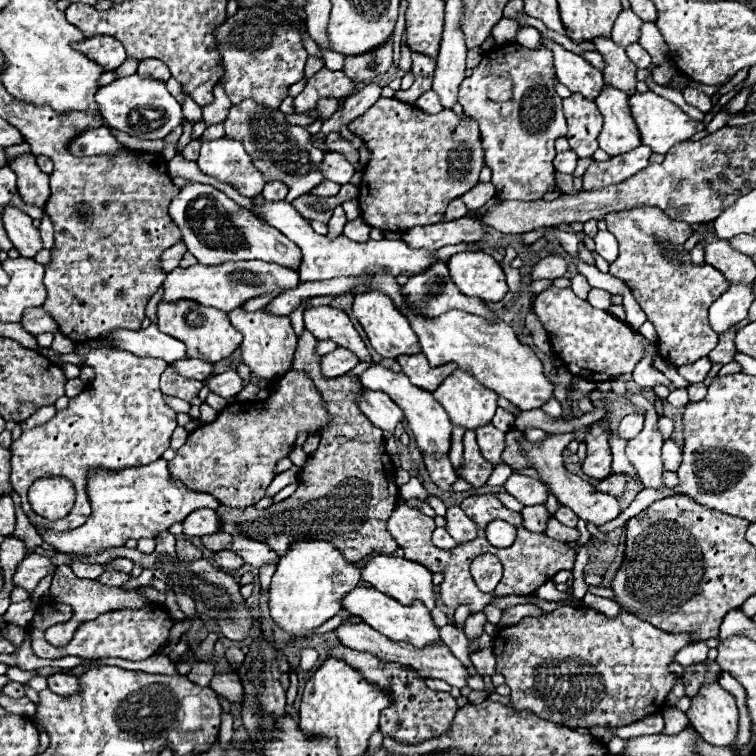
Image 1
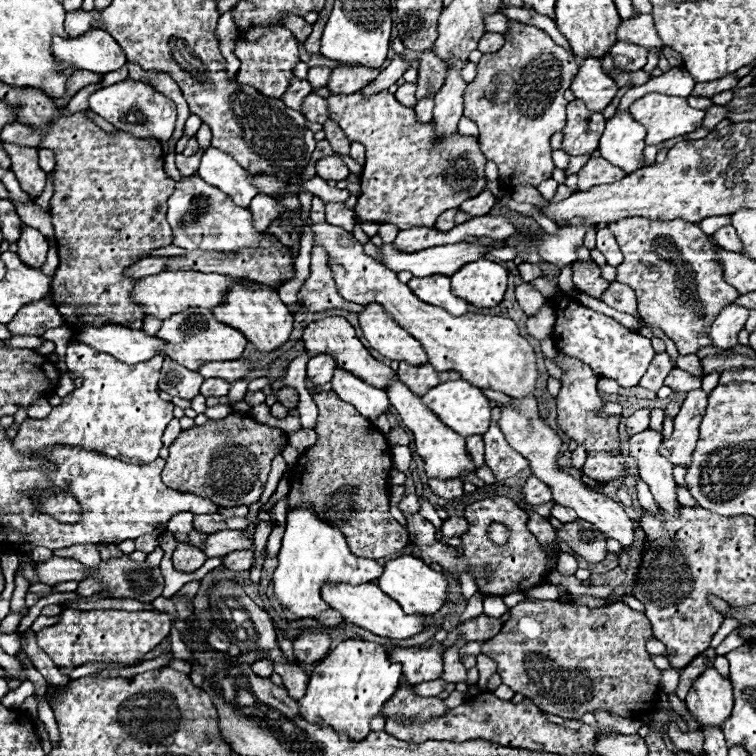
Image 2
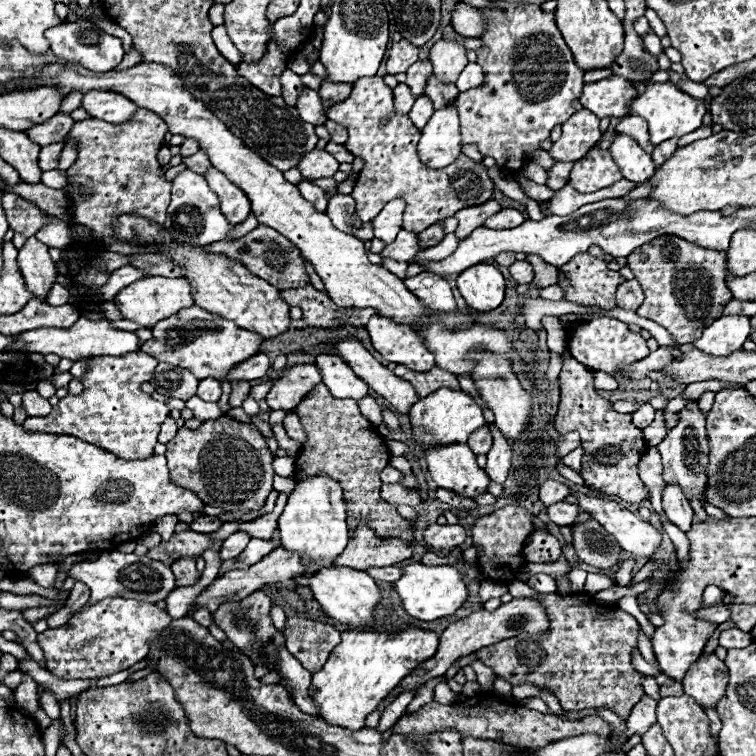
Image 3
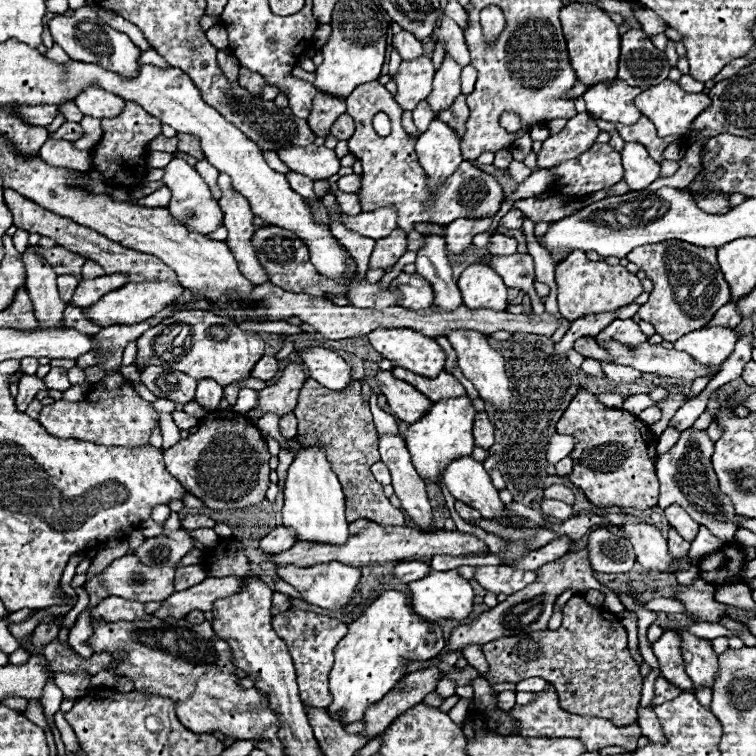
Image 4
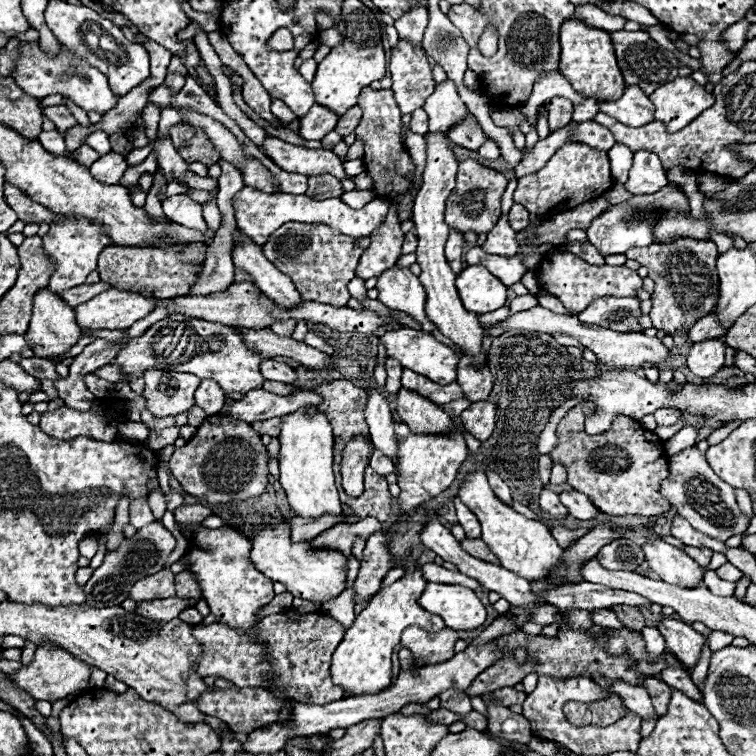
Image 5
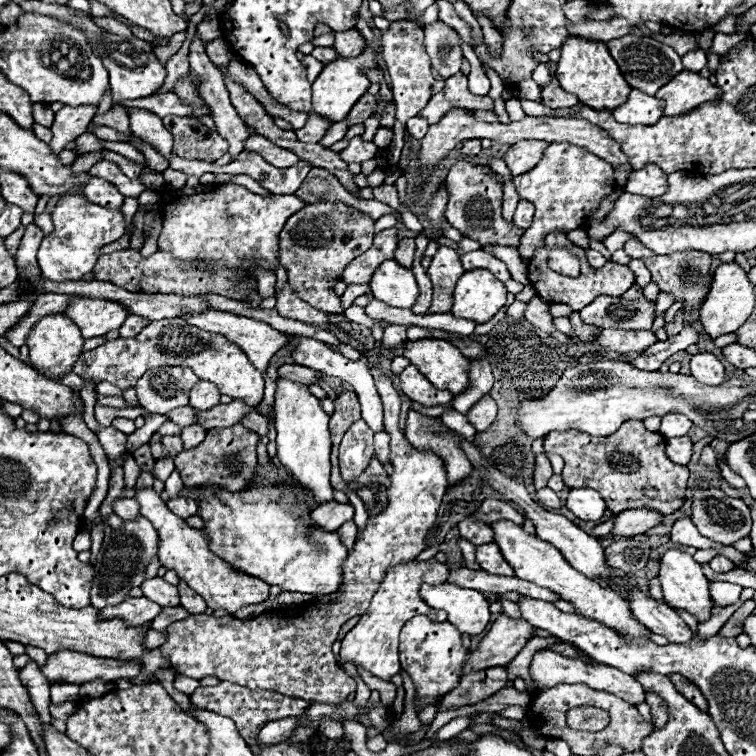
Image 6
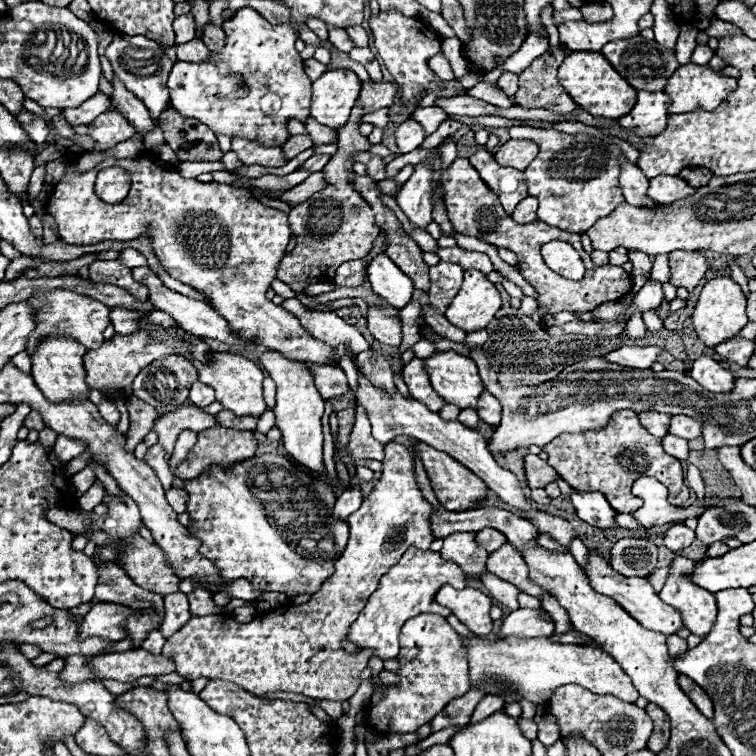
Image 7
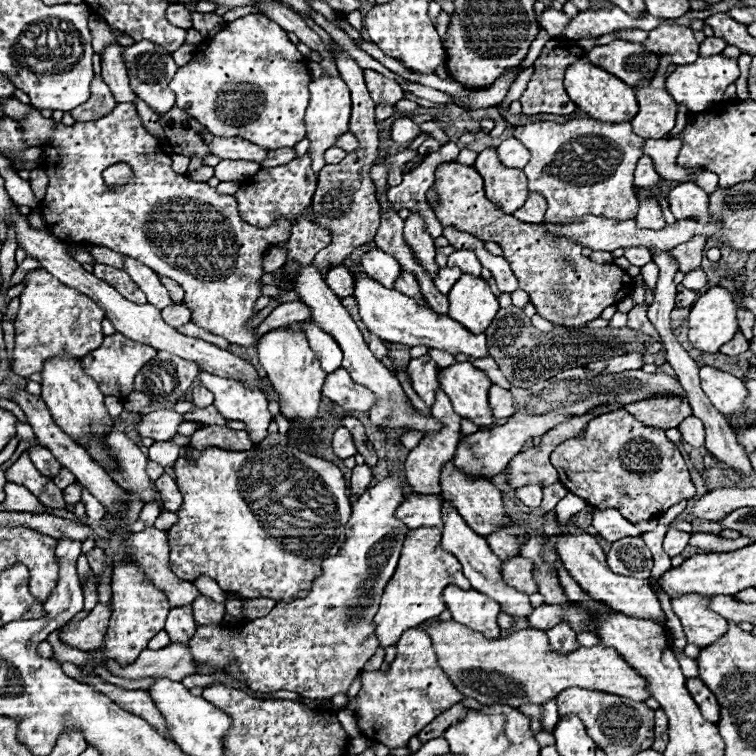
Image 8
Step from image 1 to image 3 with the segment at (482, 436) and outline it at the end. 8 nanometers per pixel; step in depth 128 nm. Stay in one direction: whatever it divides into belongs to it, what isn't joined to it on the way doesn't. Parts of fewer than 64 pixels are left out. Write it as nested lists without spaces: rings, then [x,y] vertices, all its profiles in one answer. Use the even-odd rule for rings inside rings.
[[[490,424],[490,432],[492,432],[492,438],[494,438],[494,444],[492,444],[490,452],[486,454],[488,456],[486,474],[490,476],[490,480],[502,484],[508,476],[510,466],[512,466],[512,450],[510,450],[508,440],[500,434],[500,430],[494,424]]]

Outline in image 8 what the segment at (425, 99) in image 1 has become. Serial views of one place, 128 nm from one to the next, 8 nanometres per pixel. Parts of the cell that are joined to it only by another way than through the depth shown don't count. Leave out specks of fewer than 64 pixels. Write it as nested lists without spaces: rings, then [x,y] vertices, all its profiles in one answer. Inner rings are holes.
[[[402,118],[402,120],[396,120],[392,126],[390,126],[390,134],[392,134],[392,140],[402,144],[402,142],[412,142],[414,138],[418,138],[422,132],[418,128],[418,124],[414,124],[412,120],[408,118]]]

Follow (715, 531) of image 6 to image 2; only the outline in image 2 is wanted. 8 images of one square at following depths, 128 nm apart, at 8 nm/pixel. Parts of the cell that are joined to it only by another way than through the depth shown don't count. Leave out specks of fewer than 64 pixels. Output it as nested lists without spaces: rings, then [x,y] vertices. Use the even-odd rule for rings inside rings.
[[[692,390],[688,392],[678,416],[674,418],[674,434],[670,440],[660,444],[660,454],[666,456],[672,464],[690,466],[692,452],[698,440],[698,424],[706,408],[706,392]]]

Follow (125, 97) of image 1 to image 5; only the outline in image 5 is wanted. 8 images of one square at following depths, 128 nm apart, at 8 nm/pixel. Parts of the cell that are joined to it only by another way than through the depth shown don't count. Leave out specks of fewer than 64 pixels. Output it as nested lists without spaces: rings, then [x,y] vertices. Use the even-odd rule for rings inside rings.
[[[20,42],[20,50],[22,50],[22,56],[16,62],[14,80],[26,94],[30,94],[34,98],[62,94],[62,96],[68,96],[72,102],[76,102],[82,110],[86,110],[86,112],[92,110],[92,112],[100,112],[100,114],[106,114],[116,106],[118,96],[110,90],[108,78],[98,68],[76,60],[66,48],[62,48],[60,56],[54,60],[46,58],[38,44]]]

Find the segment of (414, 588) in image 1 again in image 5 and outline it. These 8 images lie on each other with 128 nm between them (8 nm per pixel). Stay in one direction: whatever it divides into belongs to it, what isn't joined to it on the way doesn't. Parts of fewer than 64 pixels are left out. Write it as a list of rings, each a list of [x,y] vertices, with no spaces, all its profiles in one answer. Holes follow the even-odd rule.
[[[428,582],[420,604],[424,610],[438,614],[454,630],[472,630],[486,620],[486,608],[474,590],[458,584]]]

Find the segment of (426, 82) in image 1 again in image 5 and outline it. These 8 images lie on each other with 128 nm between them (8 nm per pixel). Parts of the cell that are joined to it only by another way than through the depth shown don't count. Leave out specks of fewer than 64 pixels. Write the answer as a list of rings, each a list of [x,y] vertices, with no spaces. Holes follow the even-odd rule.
[[[468,116],[464,122],[458,122],[450,128],[448,138],[468,150],[478,150],[484,142],[486,142],[486,134],[480,130],[478,122],[474,120],[474,116]]]

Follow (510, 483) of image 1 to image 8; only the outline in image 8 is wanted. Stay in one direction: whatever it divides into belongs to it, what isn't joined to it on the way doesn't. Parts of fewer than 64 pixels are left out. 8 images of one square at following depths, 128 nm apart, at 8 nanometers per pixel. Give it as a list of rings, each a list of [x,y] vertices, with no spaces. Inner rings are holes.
[[[592,508],[592,526],[598,530],[598,534],[608,540],[608,542],[616,542],[622,536],[642,536],[642,532],[630,522],[624,520],[624,516],[620,516],[620,512],[616,512],[614,508]]]

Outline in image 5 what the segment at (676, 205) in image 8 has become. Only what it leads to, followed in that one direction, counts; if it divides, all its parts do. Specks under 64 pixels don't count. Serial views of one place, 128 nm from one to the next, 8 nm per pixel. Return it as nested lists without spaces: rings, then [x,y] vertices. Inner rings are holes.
[[[646,150],[634,152],[628,182],[624,184],[626,190],[632,194],[654,194],[666,184],[668,184],[666,172],[658,156]]]

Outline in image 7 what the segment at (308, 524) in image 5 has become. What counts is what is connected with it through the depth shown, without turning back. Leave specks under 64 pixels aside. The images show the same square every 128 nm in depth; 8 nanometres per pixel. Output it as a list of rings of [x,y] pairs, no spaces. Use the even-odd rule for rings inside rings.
[[[352,486],[350,490],[344,490],[344,492],[338,496],[338,500],[336,500],[334,508],[332,508],[332,516],[334,516],[336,520],[344,520],[344,522],[346,522],[348,516],[360,508],[360,504],[362,504],[360,486]]]

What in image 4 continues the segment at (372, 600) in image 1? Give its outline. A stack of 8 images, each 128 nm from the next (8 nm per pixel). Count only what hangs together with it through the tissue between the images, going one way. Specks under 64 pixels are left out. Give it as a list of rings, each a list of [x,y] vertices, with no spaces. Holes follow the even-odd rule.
[[[316,564],[312,568],[286,566],[286,568],[276,568],[276,574],[284,582],[292,584],[308,604],[314,604],[332,612],[338,612],[350,604],[350,600],[356,594],[356,586],[360,584],[360,578],[362,578],[362,572],[358,568],[344,566],[344,564]]]

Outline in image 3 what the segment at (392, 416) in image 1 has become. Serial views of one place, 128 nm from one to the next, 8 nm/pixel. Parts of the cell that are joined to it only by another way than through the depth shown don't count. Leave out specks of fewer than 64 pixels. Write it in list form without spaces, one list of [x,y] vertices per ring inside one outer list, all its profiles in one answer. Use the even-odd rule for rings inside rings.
[[[316,356],[316,364],[322,372],[322,382],[330,388],[332,396],[336,398],[352,398],[360,402],[362,398],[370,396],[370,390],[364,380],[360,380],[348,364],[344,364],[336,356]]]

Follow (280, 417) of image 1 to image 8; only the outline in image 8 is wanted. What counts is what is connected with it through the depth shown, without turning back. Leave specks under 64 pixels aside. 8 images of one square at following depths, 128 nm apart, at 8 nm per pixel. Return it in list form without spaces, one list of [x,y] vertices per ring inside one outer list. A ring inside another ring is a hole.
[[[204,426],[198,428],[188,444],[192,450],[204,450],[204,448],[224,448],[224,450],[252,450],[254,444],[248,438],[248,432],[244,430],[232,430],[232,428],[224,428],[224,426]]]

